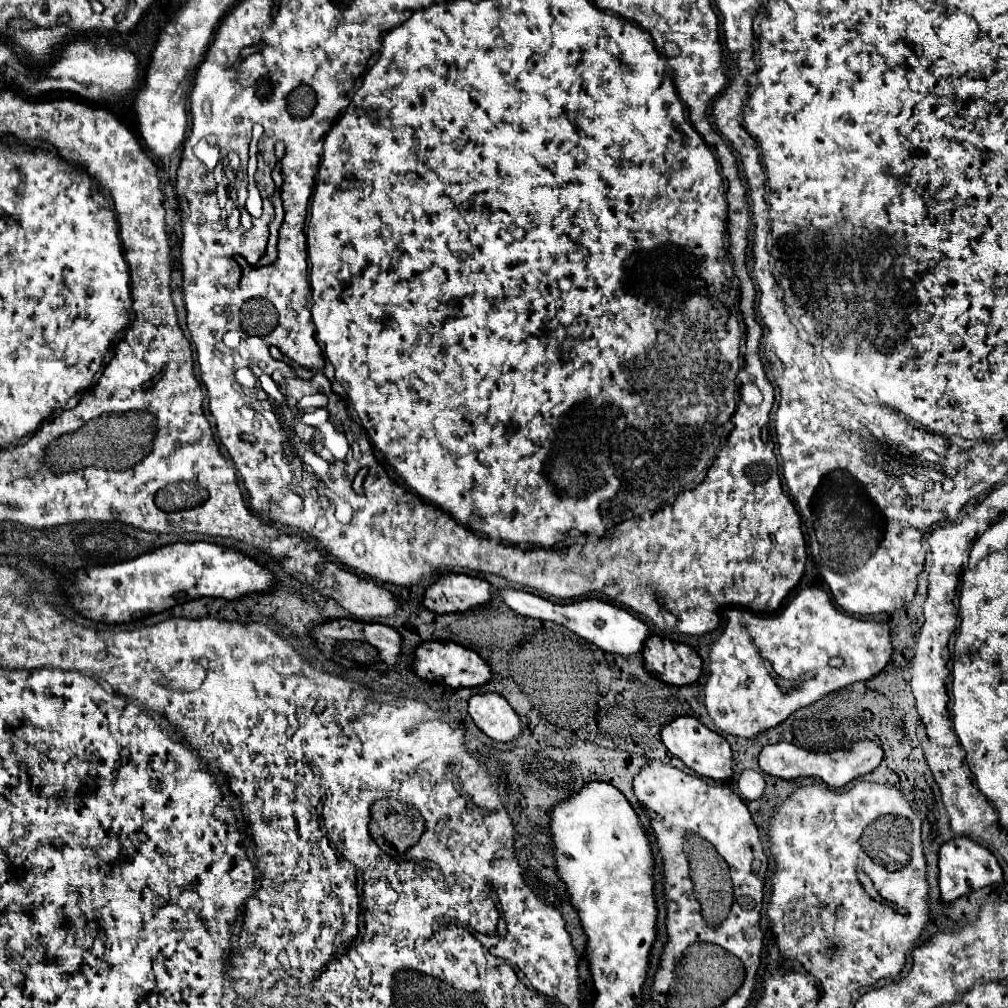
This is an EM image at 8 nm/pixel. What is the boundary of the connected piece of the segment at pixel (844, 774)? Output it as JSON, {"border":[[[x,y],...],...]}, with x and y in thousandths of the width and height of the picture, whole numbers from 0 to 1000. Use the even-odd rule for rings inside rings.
{"border":[[[851,735],[845,737],[843,741],[835,743],[835,745],[827,745],[827,747],[806,747],[800,745],[796,741],[790,741],[786,737],[770,737],[770,739],[760,739],[754,745],[754,763],[766,771],[774,771],[774,773],[792,773],[792,771],[808,771],[815,777],[819,777],[825,783],[837,781],[843,775],[865,767],[875,755],[875,741],[865,737],[865,735]]]}

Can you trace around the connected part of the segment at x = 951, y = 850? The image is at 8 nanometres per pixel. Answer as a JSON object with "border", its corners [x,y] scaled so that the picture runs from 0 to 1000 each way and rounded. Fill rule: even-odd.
{"border":[[[948,830],[940,836],[937,836],[933,840],[931,860],[933,860],[933,884],[935,884],[937,894],[946,894],[966,882],[994,874],[994,862],[988,854],[988,850],[978,840],[970,838],[968,834],[964,834],[960,830]]]}

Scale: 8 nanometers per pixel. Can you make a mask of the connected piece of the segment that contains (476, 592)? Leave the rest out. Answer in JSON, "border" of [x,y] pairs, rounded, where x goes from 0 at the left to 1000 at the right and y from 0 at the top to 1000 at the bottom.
{"border":[[[444,568],[438,570],[421,590],[421,600],[431,608],[460,608],[488,594],[488,580],[480,574]]]}

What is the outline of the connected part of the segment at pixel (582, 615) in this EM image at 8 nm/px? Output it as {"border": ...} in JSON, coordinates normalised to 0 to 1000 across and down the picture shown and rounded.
{"border":[[[500,584],[494,586],[498,596],[512,608],[520,612],[530,612],[538,616],[548,616],[554,618],[565,626],[569,626],[573,632],[589,638],[601,648],[607,650],[617,650],[617,652],[627,652],[639,646],[639,638],[645,632],[643,622],[629,610],[625,610],[621,604],[605,600],[601,596],[593,594],[577,594],[577,596],[567,596],[567,598],[548,598],[536,590],[524,588],[524,586],[512,586],[512,584]]]}

